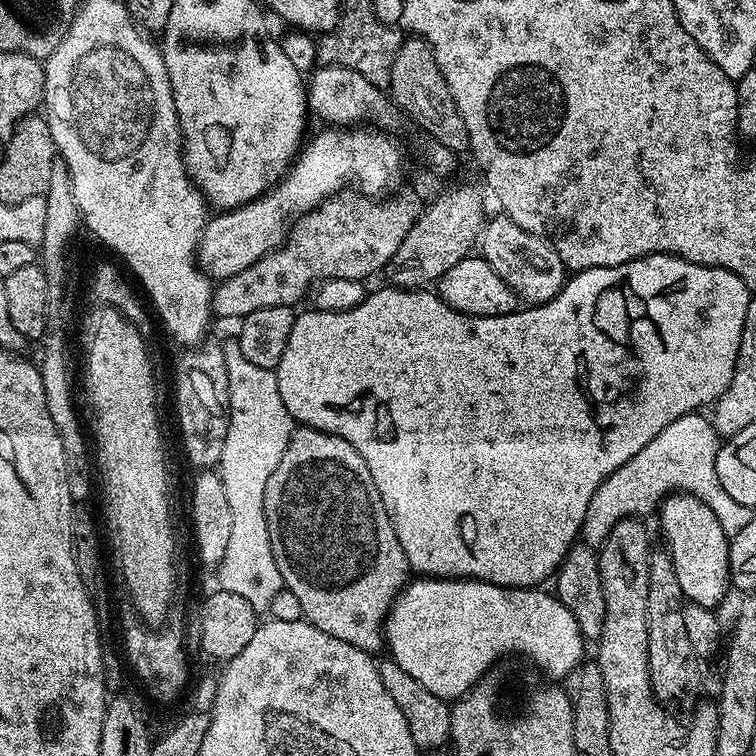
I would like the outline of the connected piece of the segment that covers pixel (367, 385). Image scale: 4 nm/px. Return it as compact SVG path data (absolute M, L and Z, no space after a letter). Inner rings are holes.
M656 252L653 256L643 256L637 260L626 262L622 266L613 268L591 268L585 272L578 272L569 275L564 281L564 289L561 290L550 302L545 304L534 304L521 307L519 310L506 314L505 316L471 316L454 310L446 302L442 302L439 295L432 290L421 290L419 288L397 288L383 286L377 292L369 291L364 300L358 306L354 306L345 312L318 312L307 310L300 312L294 322L294 330L290 330L290 342L286 342L286 350L282 354L282 362L276 367L275 374L278 378L278 394L282 394L282 402L286 402L286 410L291 414L297 425L317 428L319 432L329 432L338 438L346 438L358 454L362 454L362 462L366 462L366 470L370 470L370 478L374 478L374 486L378 486L378 494L386 506L386 514L394 526L394 534L398 534L398 542L402 542L402 550L408 559L409 569L413 573L424 578L471 578L473 580L485 580L491 584L497 584L503 588L534 588L543 585L543 580L553 575L564 563L565 556L577 543L581 535L586 510L590 506L590 498L596 492L604 477L611 474L618 466L622 466L656 437L663 428L670 426L678 418L686 415L687 412L707 409L715 405L720 395L728 389L732 381L732 375L736 373L736 359L740 353L742 342L742 330L746 322L746 310L754 298L749 292L746 282L738 278L725 268L714 266L702 266L681 256L666 256L662 252Z

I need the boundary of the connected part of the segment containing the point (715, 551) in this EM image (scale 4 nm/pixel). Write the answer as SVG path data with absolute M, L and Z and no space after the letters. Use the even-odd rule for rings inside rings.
M673 492L658 505L660 532L664 535L666 551L674 562L674 574L678 574L678 586L682 586L685 601L701 604L710 609L730 592L728 579L729 533L722 530L722 522L714 518L714 510L698 498L685 492Z

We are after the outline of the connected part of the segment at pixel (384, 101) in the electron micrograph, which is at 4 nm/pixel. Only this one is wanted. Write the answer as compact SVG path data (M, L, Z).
M337 64L317 67L317 72L307 77L308 110L328 126L352 126L357 122L367 122L384 130L393 130L406 124L406 117L385 89L371 84L362 74L346 70Z

